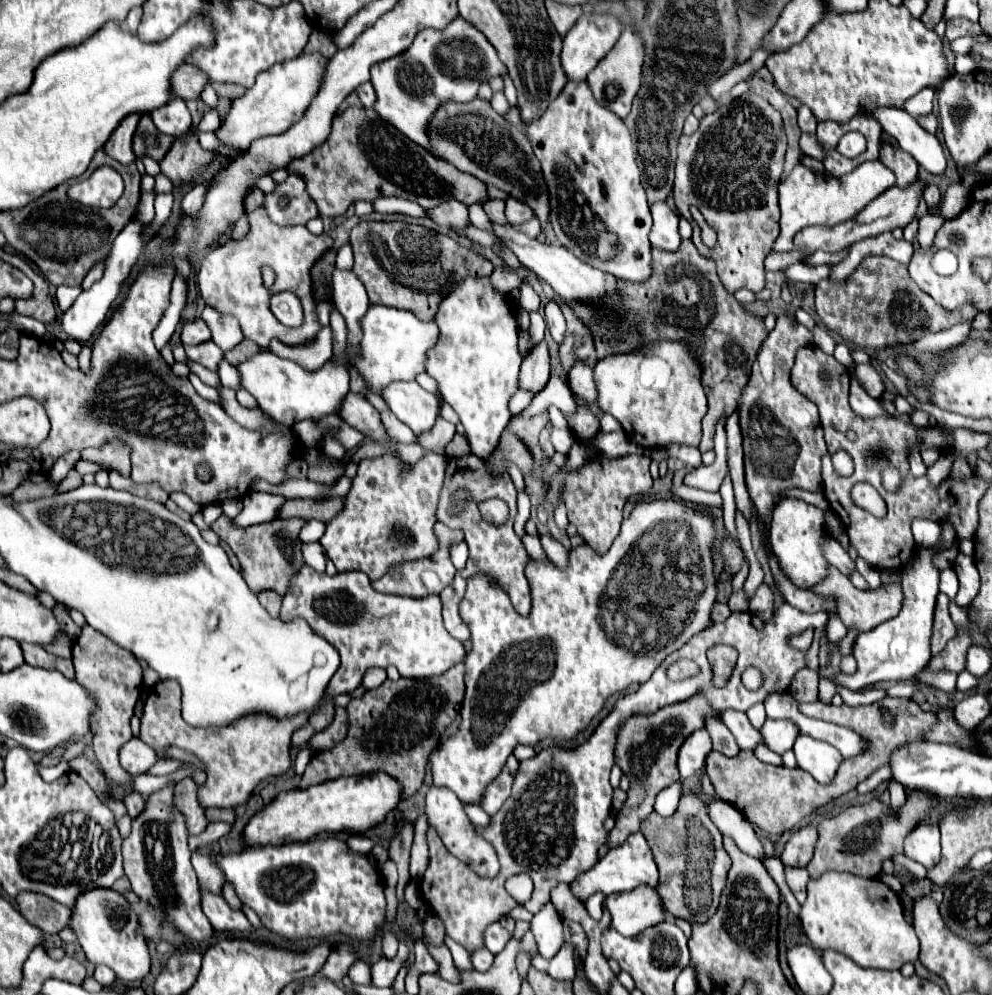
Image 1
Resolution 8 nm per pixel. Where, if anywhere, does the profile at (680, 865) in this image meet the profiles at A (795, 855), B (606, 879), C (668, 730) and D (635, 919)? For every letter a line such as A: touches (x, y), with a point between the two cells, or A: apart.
A: apart
B: touches (652, 855)
C: touches (644, 820)
D: touches (662, 900)

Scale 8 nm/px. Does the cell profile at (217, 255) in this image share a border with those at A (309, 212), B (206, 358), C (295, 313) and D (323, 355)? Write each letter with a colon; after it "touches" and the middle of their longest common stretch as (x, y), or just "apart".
A: touches (278, 223)
B: apart
C: touches (276, 316)
D: touches (294, 345)

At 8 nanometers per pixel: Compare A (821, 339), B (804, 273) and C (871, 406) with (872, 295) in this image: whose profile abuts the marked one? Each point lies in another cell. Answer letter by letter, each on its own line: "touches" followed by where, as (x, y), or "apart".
A: touches (827, 329)
B: touches (820, 280)
C: apart

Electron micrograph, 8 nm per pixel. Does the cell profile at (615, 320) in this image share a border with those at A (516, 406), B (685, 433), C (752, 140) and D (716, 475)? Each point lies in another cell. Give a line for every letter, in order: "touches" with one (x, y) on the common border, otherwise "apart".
A: apart
B: touches (701, 371)
C: touches (715, 267)
D: touches (715, 432)

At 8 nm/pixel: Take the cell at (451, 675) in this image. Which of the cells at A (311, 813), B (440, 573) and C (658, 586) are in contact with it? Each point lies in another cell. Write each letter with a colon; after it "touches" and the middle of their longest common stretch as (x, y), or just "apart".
A: touches (359, 776)
B: apart
C: touches (464, 686)

